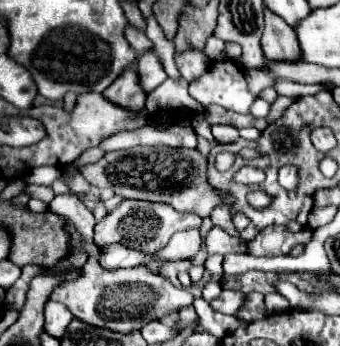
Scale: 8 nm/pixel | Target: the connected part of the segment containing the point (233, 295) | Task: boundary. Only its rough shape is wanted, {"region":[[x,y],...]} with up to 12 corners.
{"region":[[222,290],[212,308],[236,314],[244,306],[246,294],[240,290]]}

